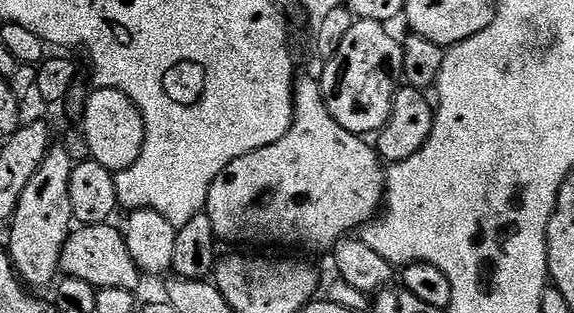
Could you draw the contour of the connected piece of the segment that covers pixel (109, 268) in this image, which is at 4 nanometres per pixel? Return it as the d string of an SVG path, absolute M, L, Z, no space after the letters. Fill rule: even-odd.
M83 225L72 230L67 243L59 252L59 269L66 277L89 281L96 289L129 289L138 292L141 272L129 253L129 245L123 240L122 230L112 225Z

